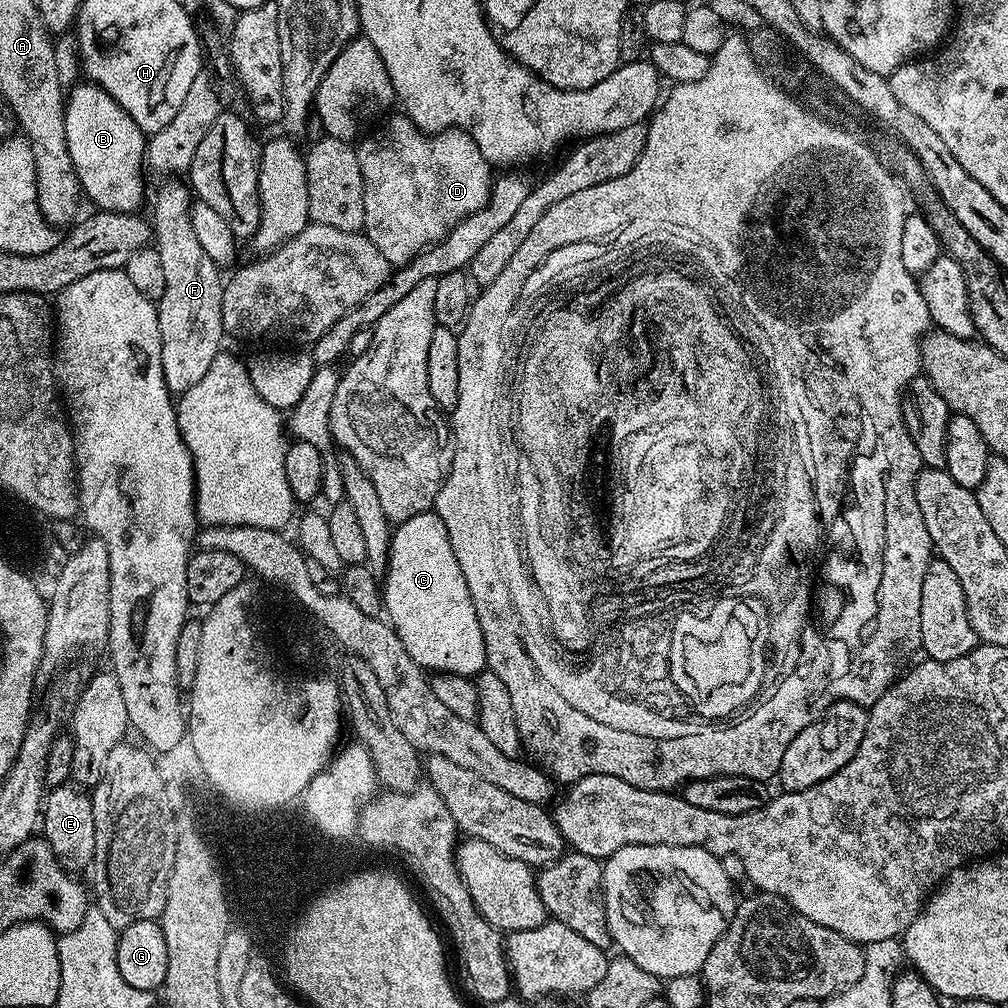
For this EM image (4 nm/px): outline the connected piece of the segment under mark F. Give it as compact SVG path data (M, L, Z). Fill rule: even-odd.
M211 260L208 264L162 264L166 274L166 294L158 301L158 326L162 334L162 374L168 391L179 394L190 390L210 370L214 358L222 351L220 343L226 340L222 326L222 294L225 281L220 280L221 269Z

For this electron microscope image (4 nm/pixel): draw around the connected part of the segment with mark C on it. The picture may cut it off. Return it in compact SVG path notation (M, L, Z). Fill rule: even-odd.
M435 510L414 514L414 518L406 518L395 525L390 542L388 566L382 577L382 595L387 623L392 625L402 646L406 646L406 654L414 658L419 668L432 674L453 672L469 678L485 671L488 659L482 638L482 626L478 622L478 614L474 610L474 602L466 586L462 566L458 566L458 558L454 558L450 534L446 534L446 525L442 523L442 518L438 518Z

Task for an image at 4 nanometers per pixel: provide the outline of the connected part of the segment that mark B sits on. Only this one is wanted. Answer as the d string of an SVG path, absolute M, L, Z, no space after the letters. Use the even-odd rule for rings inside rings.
M93 82L83 83L67 93L64 106L66 146L83 195L106 212L136 212L144 200L146 134L106 90Z

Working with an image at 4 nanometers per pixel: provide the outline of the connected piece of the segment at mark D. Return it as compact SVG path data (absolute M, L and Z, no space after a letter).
M403 114L392 116L381 128L375 128L376 127L373 127L371 129L373 132L370 134L368 132L367 135L359 141L361 144L357 143L355 145L358 166L362 166L362 186L364 187L364 227L362 231L364 235L370 238L370 242L374 242L374 246L378 246L378 250L382 250L382 255L386 257L388 265L399 266L410 262L420 252L423 252L424 249L436 244L447 232L452 230L454 225L462 222L462 218L466 218L470 214L482 210L482 206L488 204L488 199L492 193L494 168L482 154L482 150L478 150L478 142L474 142L474 138L470 138L470 134L463 132L461 128L446 128L443 132L429 134L416 128L412 119Z

